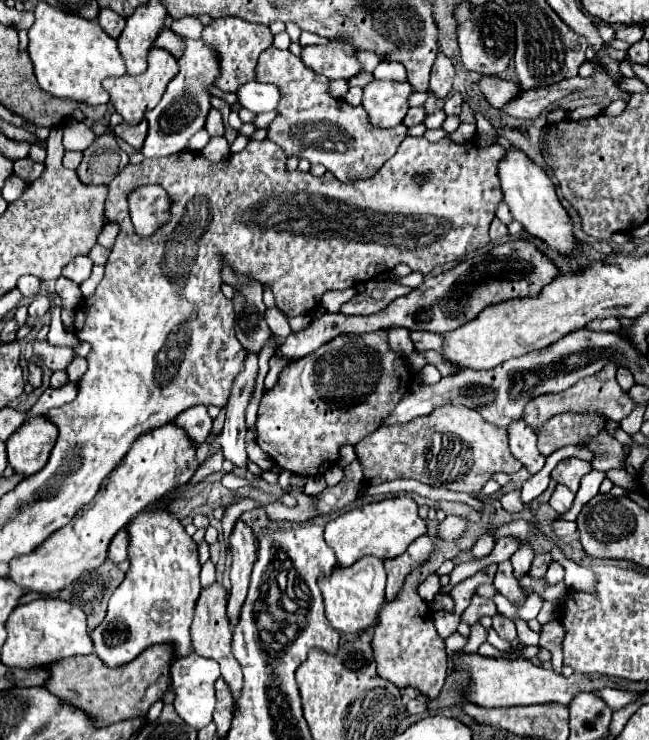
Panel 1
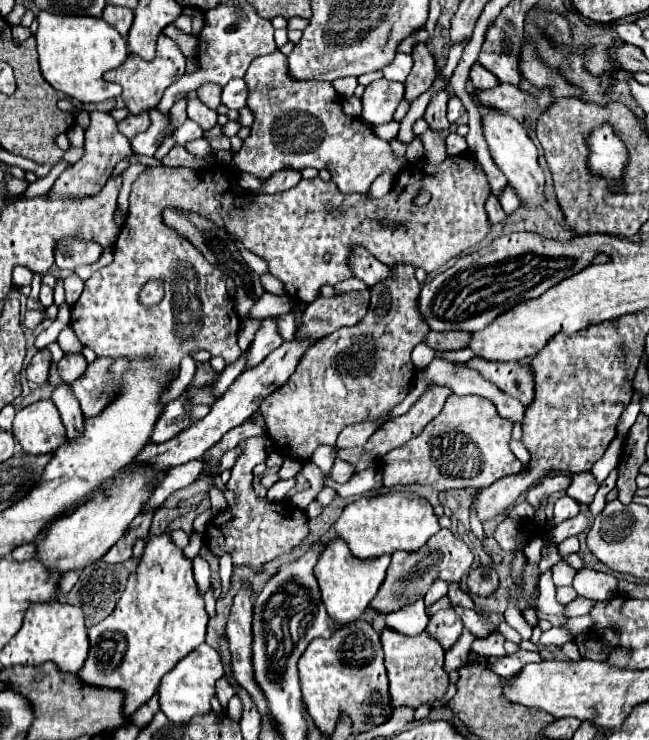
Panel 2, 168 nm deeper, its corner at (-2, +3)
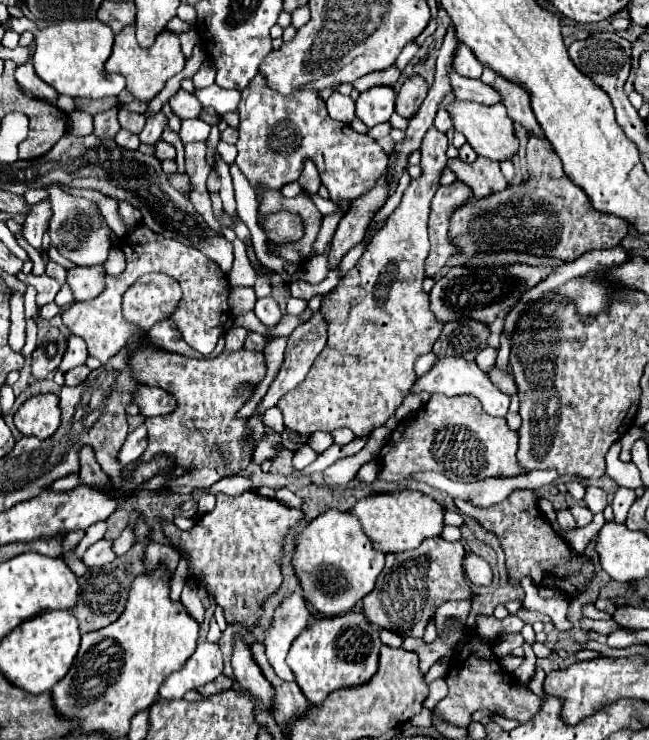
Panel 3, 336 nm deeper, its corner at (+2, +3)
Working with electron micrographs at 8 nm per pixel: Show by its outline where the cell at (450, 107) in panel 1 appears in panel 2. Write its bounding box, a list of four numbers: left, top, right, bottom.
[447,96,465,122]

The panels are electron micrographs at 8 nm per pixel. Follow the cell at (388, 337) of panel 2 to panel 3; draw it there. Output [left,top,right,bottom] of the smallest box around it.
[277,126,447,438]

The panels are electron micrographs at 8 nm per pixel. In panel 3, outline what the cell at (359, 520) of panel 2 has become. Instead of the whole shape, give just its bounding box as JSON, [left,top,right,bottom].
[351,490,443,554]

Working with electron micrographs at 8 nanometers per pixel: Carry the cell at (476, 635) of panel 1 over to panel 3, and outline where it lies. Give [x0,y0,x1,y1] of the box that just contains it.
[424,679,448,710]

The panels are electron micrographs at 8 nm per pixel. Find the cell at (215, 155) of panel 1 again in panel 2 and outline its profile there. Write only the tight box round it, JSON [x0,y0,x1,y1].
[185,138,211,156]

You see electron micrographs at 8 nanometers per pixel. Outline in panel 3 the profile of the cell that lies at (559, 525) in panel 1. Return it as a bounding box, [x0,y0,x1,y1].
[569,504,593,526]

